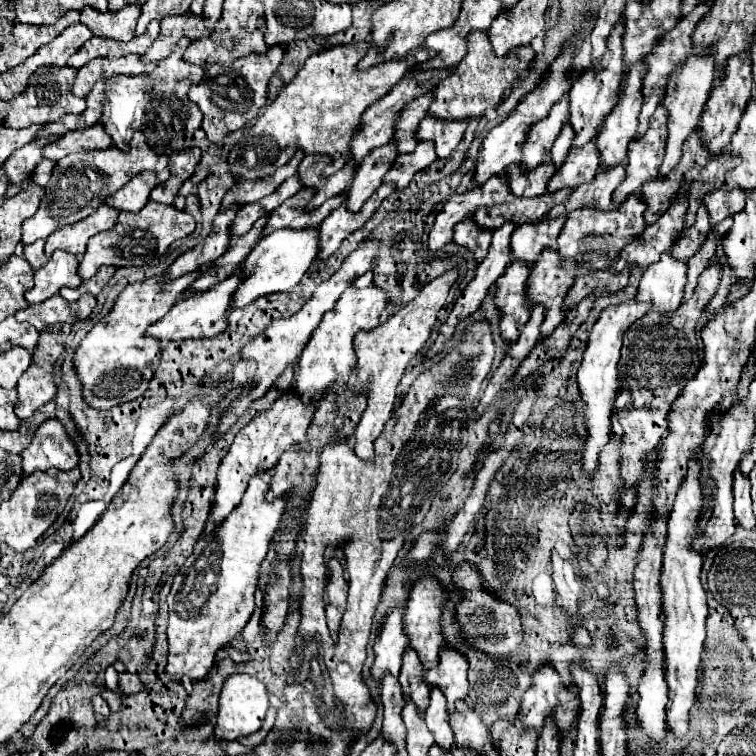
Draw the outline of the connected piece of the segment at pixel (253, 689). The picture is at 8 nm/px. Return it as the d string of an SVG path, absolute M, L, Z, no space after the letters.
M243 673L229 677L219 697L219 717L217 717L215 737L221 741L235 741L239 737L257 733L265 721L267 707L269 707L269 695L259 679Z

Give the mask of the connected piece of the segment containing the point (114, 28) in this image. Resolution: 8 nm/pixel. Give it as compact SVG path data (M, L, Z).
M129 5L123 7L117 13L99 13L93 7L85 7L81 11L81 23L89 27L89 31L97 37L109 37L109 39L117 39L117 41L131 41L133 39L133 31L135 31L135 23L137 23L137 15L139 15L139 5Z

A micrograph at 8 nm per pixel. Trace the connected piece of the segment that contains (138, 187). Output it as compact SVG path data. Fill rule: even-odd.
M143 171L139 175L135 175L125 187L121 187L117 193L109 195L109 199L105 199L107 205L119 209L119 211L141 211L145 207L145 203L149 201L149 193L153 187L157 187L159 183L163 183L169 177L169 171Z

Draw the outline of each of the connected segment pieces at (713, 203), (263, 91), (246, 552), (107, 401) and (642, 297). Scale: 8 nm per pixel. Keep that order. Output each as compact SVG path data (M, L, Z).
M727 187L709 193L705 197L705 209L709 211L709 221L713 227L717 227L725 217L739 213L741 207L745 207L745 197L747 195L743 191L727 191Z
M269 47L263 55L247 55L237 59L231 67L227 65L211 65L205 71L205 79L199 85L193 85L189 91L189 99L203 113L203 131L211 143L219 143L227 133L233 133L247 125L253 117L257 117L259 109L267 103L269 81L277 73L283 59L283 47Z
M259 471L251 477L249 487L239 503L239 507L219 525L215 527L205 539L199 539L193 555L183 563L179 573L175 575L175 583L171 587L171 593L167 597L169 603L169 625L167 625L167 637L169 637L169 661L165 667L165 673L171 681L183 683L187 677L189 681L205 681L209 671L215 665L219 649L227 647L235 635L243 631L249 617L255 611L255 587L257 587L257 569L265 561L265 555L269 551L269 543L279 529L279 521L283 515L285 499L279 497L273 503L267 503L263 497L269 487L271 473Z
M199 271L181 275L173 281L165 281L161 275L157 275L129 285L119 295L115 307L87 333L73 357L73 363L83 383L83 397L91 407L111 409L147 389L153 373L159 367L161 347L157 339L145 337L145 331L149 325L161 319L161 315L165 315L173 303L177 303L181 293L191 287L197 275Z
M663 253L657 263L649 265L643 271L635 301L651 301L653 303L653 311L659 311L659 313L665 313L665 315L667 313L675 313L677 307L681 305L685 283L687 283L687 265L677 261L677 259L673 259L671 253Z

